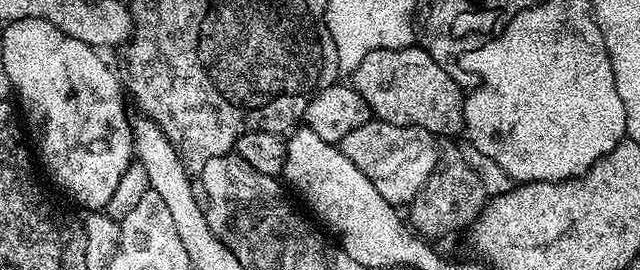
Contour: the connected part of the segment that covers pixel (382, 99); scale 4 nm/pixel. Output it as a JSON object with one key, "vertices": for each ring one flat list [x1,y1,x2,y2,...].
{"vertices":[[419,44,402,48,382,48,370,52,364,57,362,64,358,64,358,68,351,71,350,78,352,89,360,93,362,100,366,100,369,111,381,122,399,126,420,126,423,130,429,130,434,136,456,136,452,134,459,131,461,133,465,129,465,91]]}

